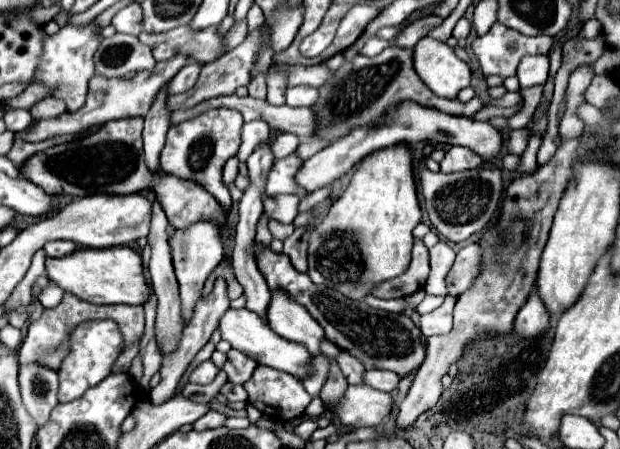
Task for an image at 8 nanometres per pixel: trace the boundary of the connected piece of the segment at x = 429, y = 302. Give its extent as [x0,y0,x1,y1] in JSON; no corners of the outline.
[417,295,443,313]

